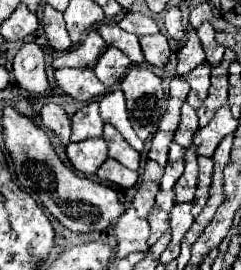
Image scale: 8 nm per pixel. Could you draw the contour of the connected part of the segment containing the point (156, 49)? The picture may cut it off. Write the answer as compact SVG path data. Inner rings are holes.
M163 33L157 35L147 35L147 37L139 37L141 41L141 49L145 55L145 61L153 67L163 67L169 61L169 43L167 37Z

